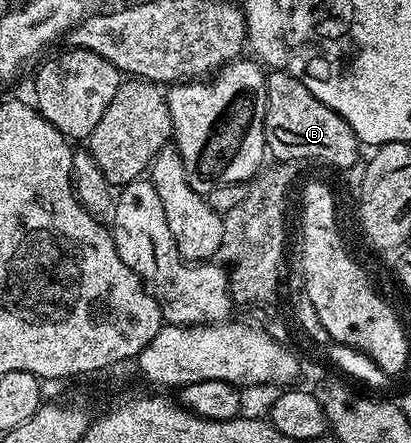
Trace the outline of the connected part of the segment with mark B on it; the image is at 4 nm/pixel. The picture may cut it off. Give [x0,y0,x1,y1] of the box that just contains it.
[266,71,360,168]

